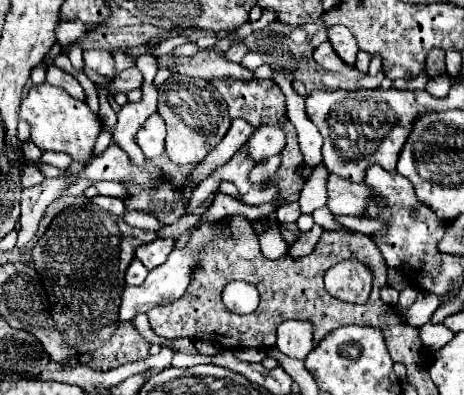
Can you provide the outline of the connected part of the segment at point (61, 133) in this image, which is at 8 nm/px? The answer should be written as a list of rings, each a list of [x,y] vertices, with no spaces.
[[[46,81],[28,89],[28,95],[20,103],[18,119],[30,125],[32,143],[36,147],[40,147],[42,151],[68,153],[74,161],[88,161],[102,127],[86,103],[76,101],[74,97],[64,93],[64,89],[48,85]]]

